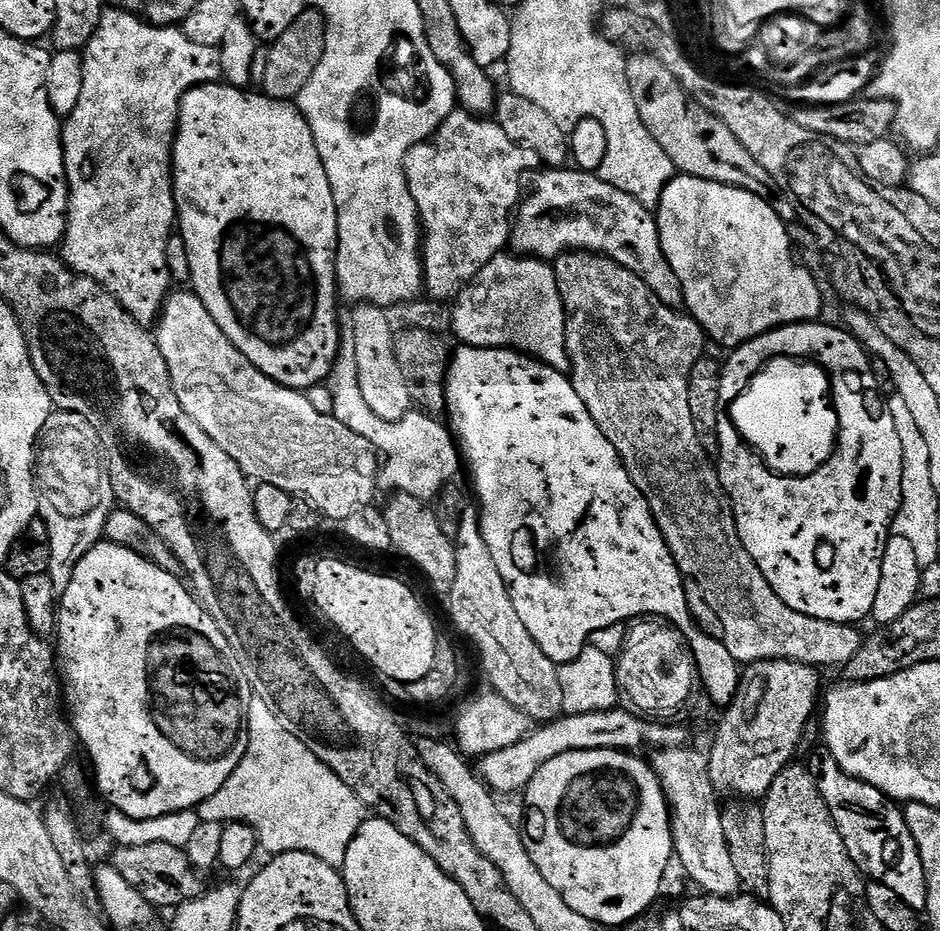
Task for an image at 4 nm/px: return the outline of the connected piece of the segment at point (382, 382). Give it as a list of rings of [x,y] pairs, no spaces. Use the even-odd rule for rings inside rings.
[[[357,304],[351,309],[350,327],[354,330],[354,358],[358,358],[358,386],[366,406],[383,420],[400,420],[413,411],[412,389],[402,378],[396,361],[396,336],[386,322],[385,309]]]

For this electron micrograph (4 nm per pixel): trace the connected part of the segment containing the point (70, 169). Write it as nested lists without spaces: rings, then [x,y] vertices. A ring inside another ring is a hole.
[[[108,10],[100,17],[100,25],[94,30],[82,55],[84,57],[82,94],[78,97],[78,106],[74,106],[74,110],[62,124],[64,175],[68,178],[68,225],[62,241],[62,249],[64,248],[62,259],[76,275],[97,280],[137,322],[148,326],[159,317],[170,292],[166,246],[169,238],[174,235],[174,225],[178,220],[176,196],[172,193],[172,146],[176,142],[176,126],[180,122],[180,100],[199,84],[215,84],[221,79],[220,53],[216,48],[200,46],[192,42],[179,27],[157,26],[148,23],[133,12]]]

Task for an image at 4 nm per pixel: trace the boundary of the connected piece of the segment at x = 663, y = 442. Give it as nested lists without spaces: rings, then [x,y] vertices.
[[[565,252],[556,257],[554,269],[558,290],[565,308],[565,350],[568,352],[570,379],[574,390],[578,394],[578,398],[582,398],[586,410],[590,410],[590,418],[594,418],[598,430],[602,430],[602,434],[610,442],[610,446],[614,446],[626,474],[630,474],[630,482],[634,482],[636,489],[643,494],[644,501],[648,503],[654,522],[658,526],[674,562],[680,567],[681,576],[698,582],[698,590],[704,595],[711,609],[718,614],[718,619],[722,622],[725,630],[723,641],[726,650],[730,650],[730,654],[735,658],[736,663],[741,666],[762,662],[763,660],[793,660],[799,664],[811,664],[813,666],[821,666],[820,664],[843,666],[850,662],[854,658],[854,654],[858,653],[862,643],[859,627],[826,622],[818,618],[810,618],[806,614],[798,614],[798,610],[790,610],[790,606],[786,606],[786,602],[782,602],[782,598],[778,598],[778,594],[774,594],[770,582],[766,582],[762,570],[758,570],[754,558],[750,558],[746,546],[742,546],[742,542],[738,538],[738,526],[732,513],[732,505],[728,502],[724,487],[720,485],[720,473],[714,467],[713,461],[712,464],[708,461],[708,456],[704,453],[703,446],[700,445],[703,444],[702,438],[696,433],[696,423],[690,414],[690,394],[688,393],[690,370],[694,370],[694,362],[698,362],[701,356],[705,355],[706,337],[704,329],[683,311],[667,308],[650,290],[650,286],[646,286],[646,282],[642,282],[642,278],[638,278],[638,274],[626,270],[626,266],[618,266],[618,262],[608,260],[605,256],[598,256],[595,252]]]

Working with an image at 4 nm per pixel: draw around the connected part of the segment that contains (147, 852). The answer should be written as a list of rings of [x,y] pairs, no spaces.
[[[150,842],[142,846],[120,846],[115,850],[111,867],[116,868],[118,874],[122,874],[122,878],[126,878],[126,882],[157,910],[179,909],[184,901],[203,896],[206,891],[206,884],[200,881],[201,873],[193,868],[188,857],[175,844]]]

